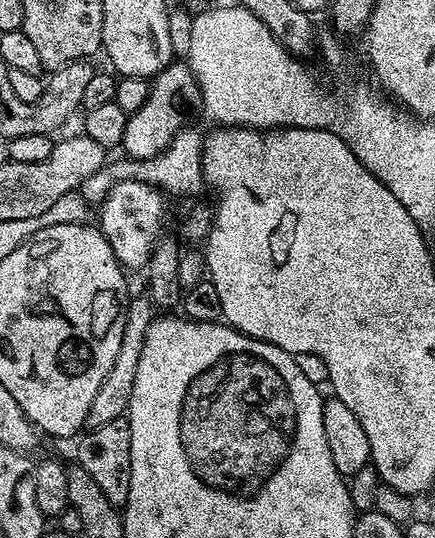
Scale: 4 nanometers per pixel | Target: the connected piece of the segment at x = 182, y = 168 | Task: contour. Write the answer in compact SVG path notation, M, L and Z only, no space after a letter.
M192 128L180 130L170 140L170 144L164 149L164 153L153 158L141 158L139 160L123 160L105 165L94 176L90 176L82 187L84 199L90 204L99 204L108 195L108 189L114 182L123 182L125 178L132 178L135 182L149 182L157 190L165 195L177 194L180 198L192 198L199 190L205 189L204 174L200 171L200 151L202 149L201 135L196 135Z

